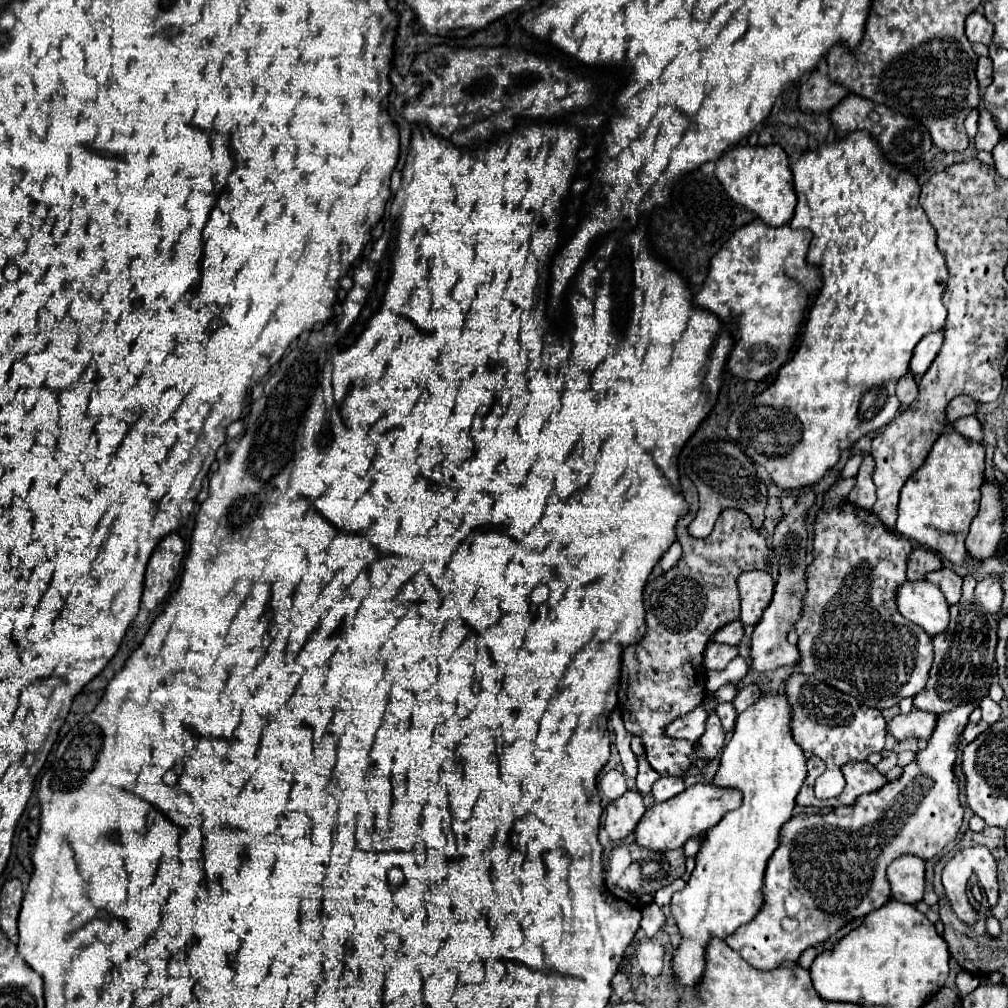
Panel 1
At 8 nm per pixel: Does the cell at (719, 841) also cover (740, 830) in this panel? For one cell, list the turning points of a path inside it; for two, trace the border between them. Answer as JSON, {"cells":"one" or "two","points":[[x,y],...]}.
{"cells":"one","points":[[732,838]]}

